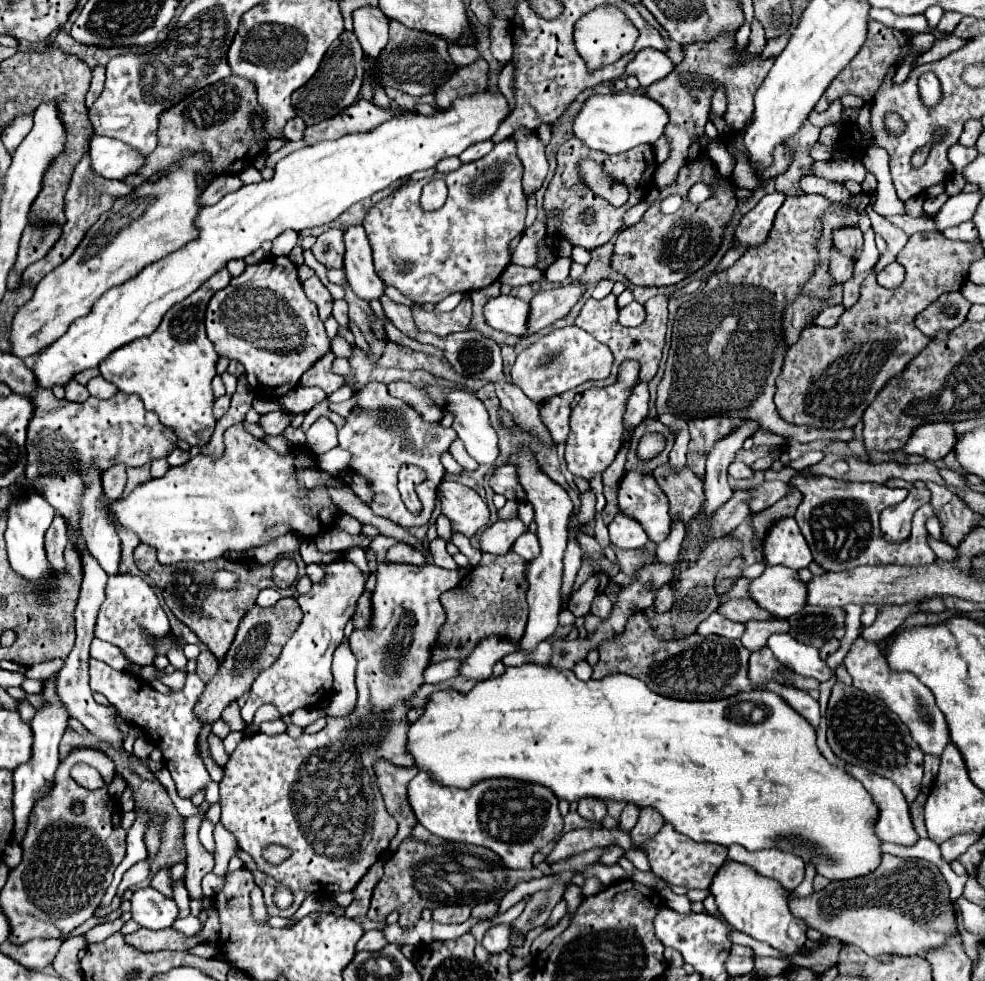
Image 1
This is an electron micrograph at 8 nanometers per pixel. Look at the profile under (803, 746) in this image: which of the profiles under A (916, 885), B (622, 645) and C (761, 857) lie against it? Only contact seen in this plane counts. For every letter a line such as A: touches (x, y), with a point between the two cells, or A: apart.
A: touches (860, 875)
B: touches (665, 695)
C: touches (768, 848)

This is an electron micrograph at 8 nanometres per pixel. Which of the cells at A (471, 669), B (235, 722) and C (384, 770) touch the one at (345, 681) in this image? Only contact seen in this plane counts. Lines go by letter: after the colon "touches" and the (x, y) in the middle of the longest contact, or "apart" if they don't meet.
A: apart
B: apart
C: apart

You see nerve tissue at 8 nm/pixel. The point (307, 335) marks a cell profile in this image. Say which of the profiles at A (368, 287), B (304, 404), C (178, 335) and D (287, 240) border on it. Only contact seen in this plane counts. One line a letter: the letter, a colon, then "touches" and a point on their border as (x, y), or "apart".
A: apart
B: touches (289, 391)
C: touches (204, 319)
D: touches (278, 255)

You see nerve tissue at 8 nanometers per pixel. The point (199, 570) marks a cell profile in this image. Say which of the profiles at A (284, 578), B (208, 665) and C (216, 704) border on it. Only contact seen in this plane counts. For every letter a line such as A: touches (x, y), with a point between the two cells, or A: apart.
A: touches (272, 575)
B: touches (213, 653)
C: touches (235, 632)

